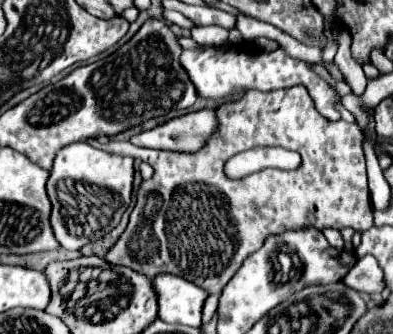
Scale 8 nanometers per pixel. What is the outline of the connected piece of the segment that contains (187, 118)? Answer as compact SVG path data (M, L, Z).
M209 109L209 117L203 113L187 113L175 117L151 131L143 131L131 137L131 143L137 147L147 149L165 149L165 151L179 151L179 153L193 153L199 151L205 143L209 123L209 135L215 131L215 111Z

